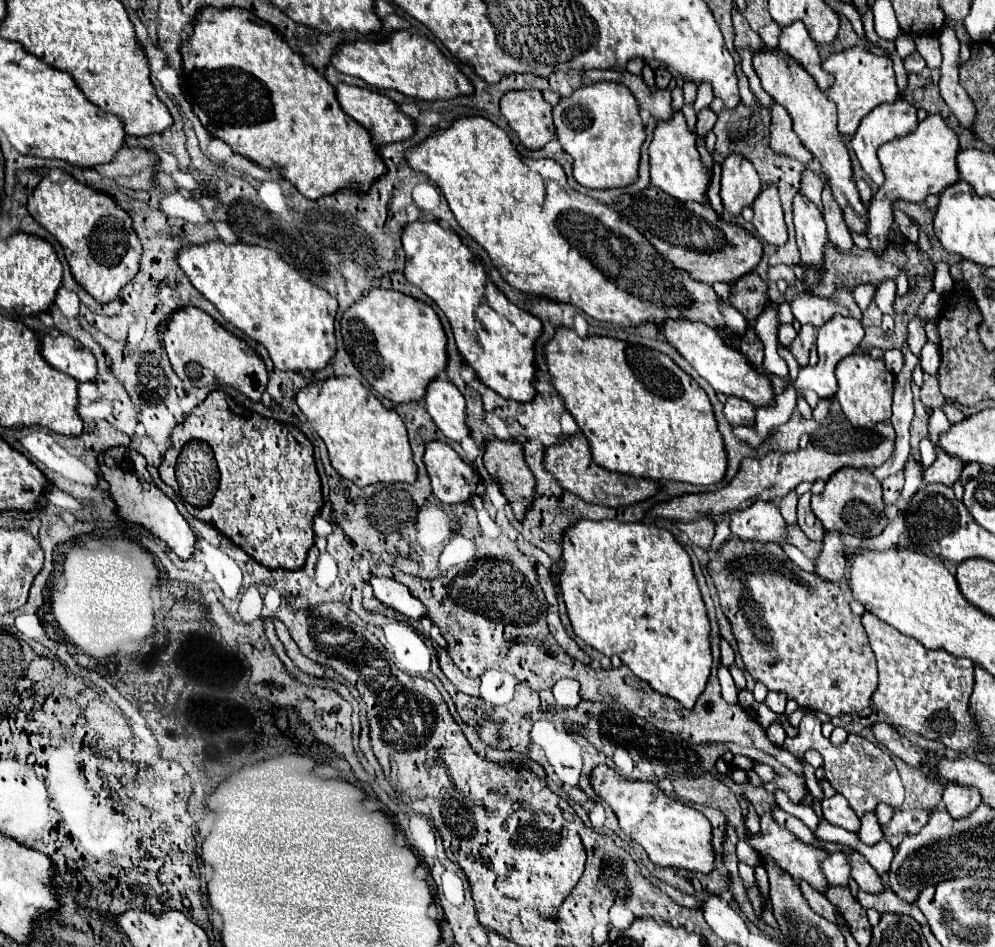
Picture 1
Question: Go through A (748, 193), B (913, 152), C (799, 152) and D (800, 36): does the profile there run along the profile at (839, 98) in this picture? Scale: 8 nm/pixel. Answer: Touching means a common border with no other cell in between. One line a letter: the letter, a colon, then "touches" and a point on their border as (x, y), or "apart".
A: apart
B: apart
C: apart
D: touches (831, 74)

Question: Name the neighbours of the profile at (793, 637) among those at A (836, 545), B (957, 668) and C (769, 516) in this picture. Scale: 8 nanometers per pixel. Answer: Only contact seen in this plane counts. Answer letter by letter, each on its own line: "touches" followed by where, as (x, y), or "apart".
A: touches (825, 578)
B: touches (874, 657)
C: touches (754, 541)

